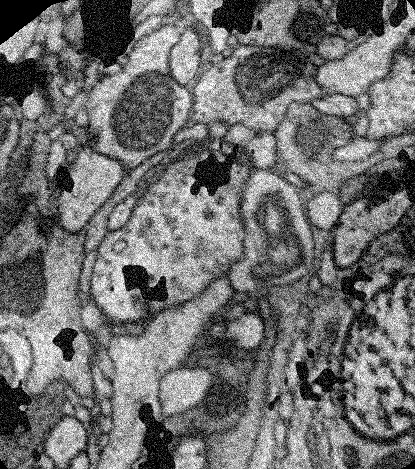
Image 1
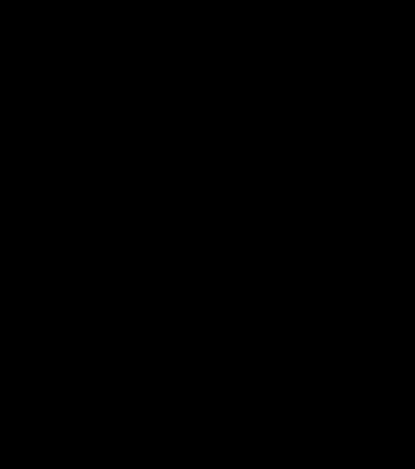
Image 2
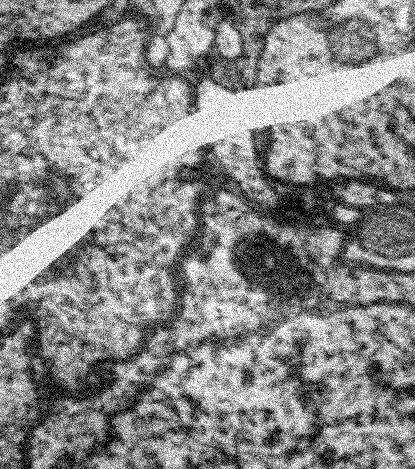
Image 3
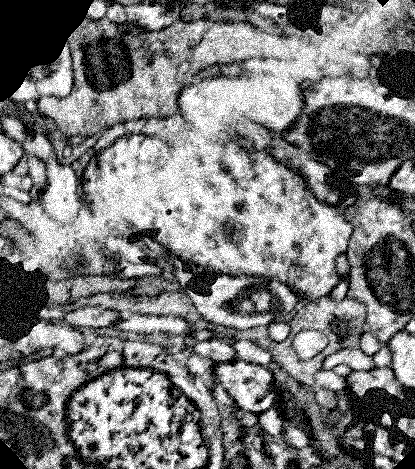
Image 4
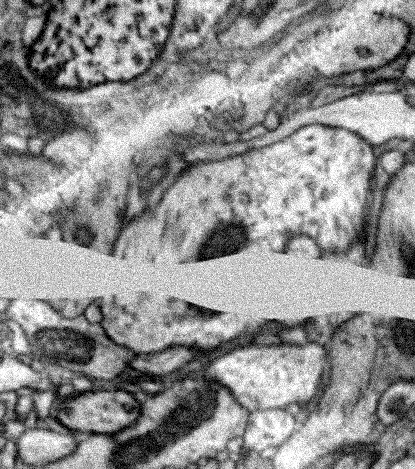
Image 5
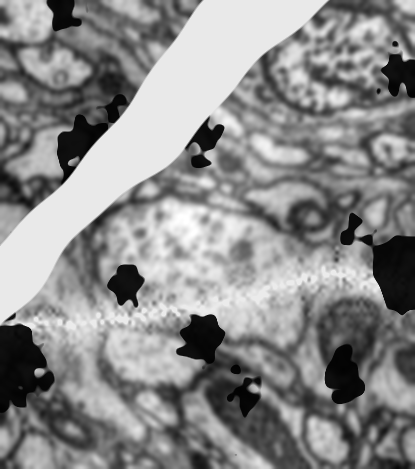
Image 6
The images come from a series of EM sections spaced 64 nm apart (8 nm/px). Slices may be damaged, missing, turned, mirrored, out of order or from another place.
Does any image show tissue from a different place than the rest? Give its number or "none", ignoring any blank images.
3

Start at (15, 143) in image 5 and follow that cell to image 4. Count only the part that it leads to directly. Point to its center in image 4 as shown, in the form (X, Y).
(296, 436)

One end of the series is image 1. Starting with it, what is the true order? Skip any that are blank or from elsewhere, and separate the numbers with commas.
1, 4, 6, 5

